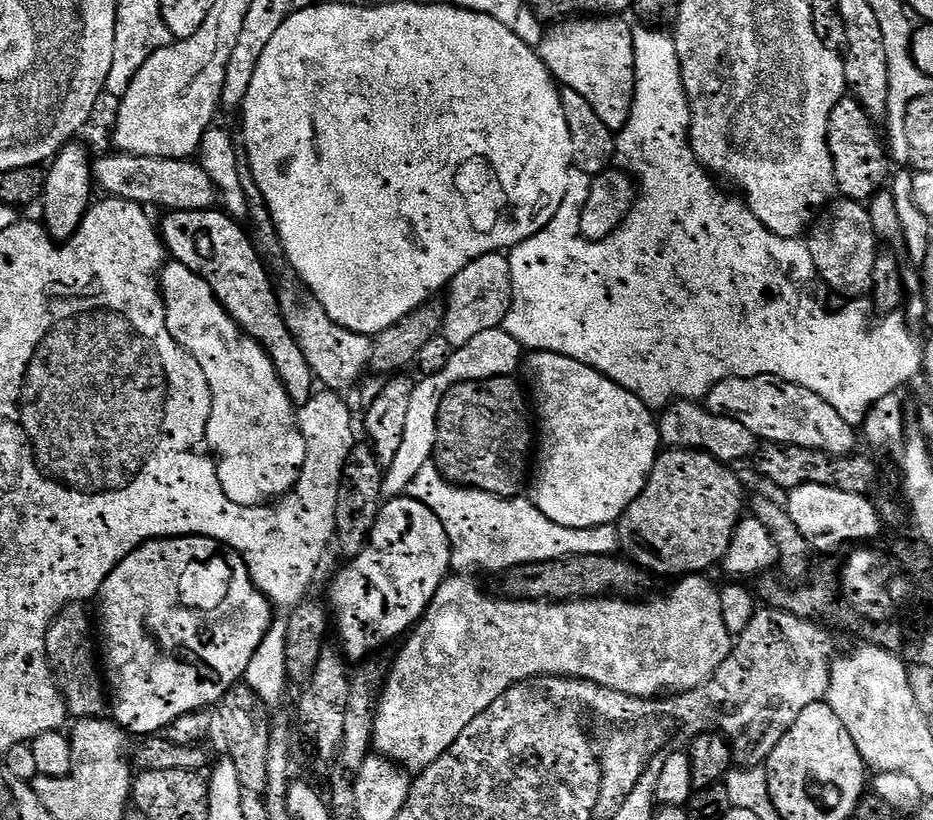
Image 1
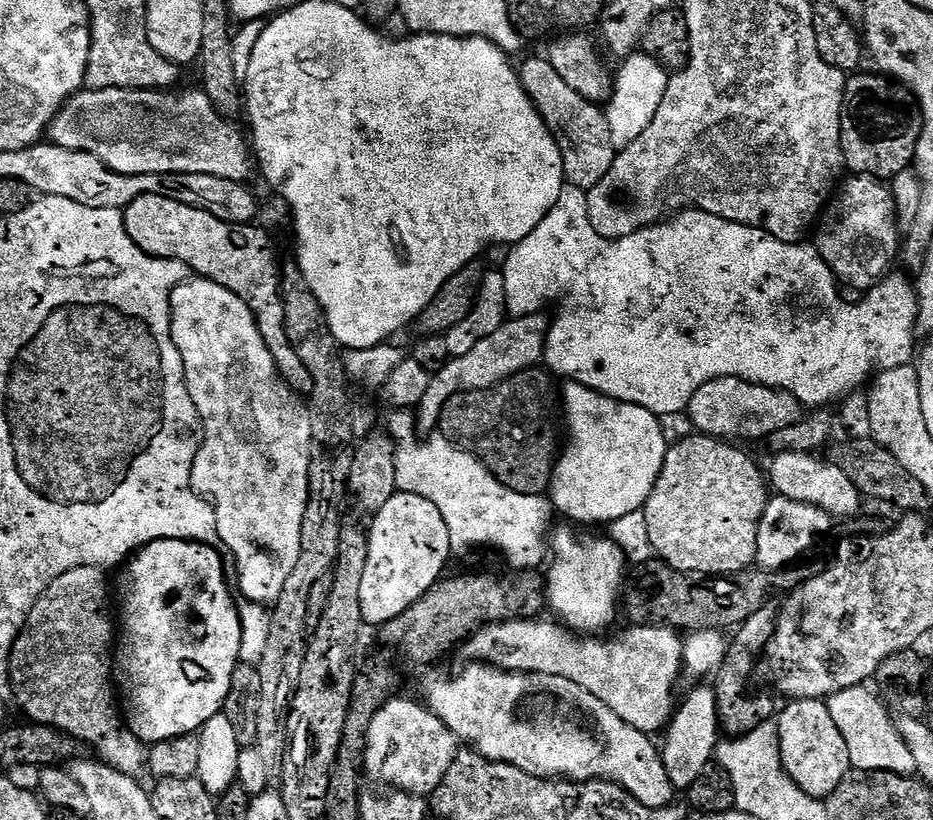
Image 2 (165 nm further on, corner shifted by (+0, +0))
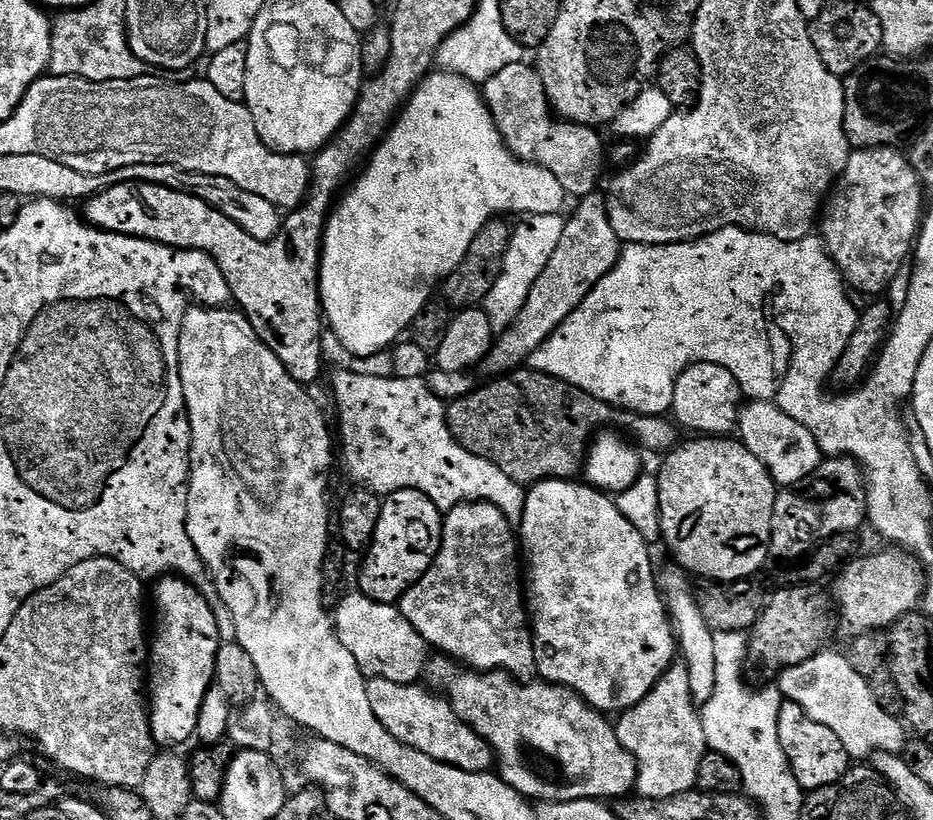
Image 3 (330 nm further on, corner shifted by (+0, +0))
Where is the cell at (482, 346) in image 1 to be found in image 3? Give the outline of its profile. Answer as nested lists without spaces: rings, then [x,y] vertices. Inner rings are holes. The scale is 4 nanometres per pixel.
[[[593,194],[583,197],[580,204],[564,222],[562,239],[552,251],[550,262],[546,262],[546,270],[538,274],[538,278],[532,283],[530,294],[522,301],[520,313],[512,320],[512,325],[504,333],[495,337],[492,351],[488,353],[482,365],[483,371],[489,372],[489,377],[496,378],[501,374],[517,371],[521,366],[531,361],[534,350],[558,330],[582,306],[582,302],[614,270],[614,266],[620,261],[622,241],[618,234],[614,234],[614,226],[610,226],[608,206],[605,197]]]

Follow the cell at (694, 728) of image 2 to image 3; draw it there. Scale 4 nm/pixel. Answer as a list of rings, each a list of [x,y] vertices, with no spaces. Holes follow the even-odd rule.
[[[671,565],[672,568],[663,572],[658,578],[661,593],[668,605],[670,617],[673,619],[673,627],[677,634],[678,648],[683,660],[687,665],[687,673],[690,675],[691,697],[697,707],[701,708],[713,697],[717,663],[715,661],[714,638],[712,628],[702,617],[699,601],[694,590],[690,588],[691,579],[679,565]]]

